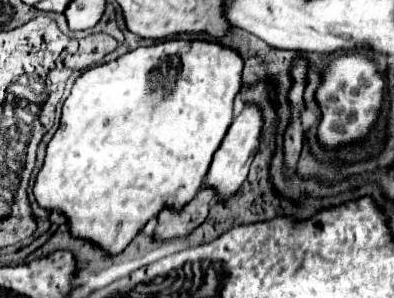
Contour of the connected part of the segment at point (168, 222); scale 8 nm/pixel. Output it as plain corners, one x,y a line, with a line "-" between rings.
202,188
198,192
198,196
188,206
184,206
182,212
176,214
172,210
162,210
158,214
158,224
152,230
152,238
154,240
172,240
172,238
188,236
194,228
198,228
206,220
212,200
214,200
212,190

